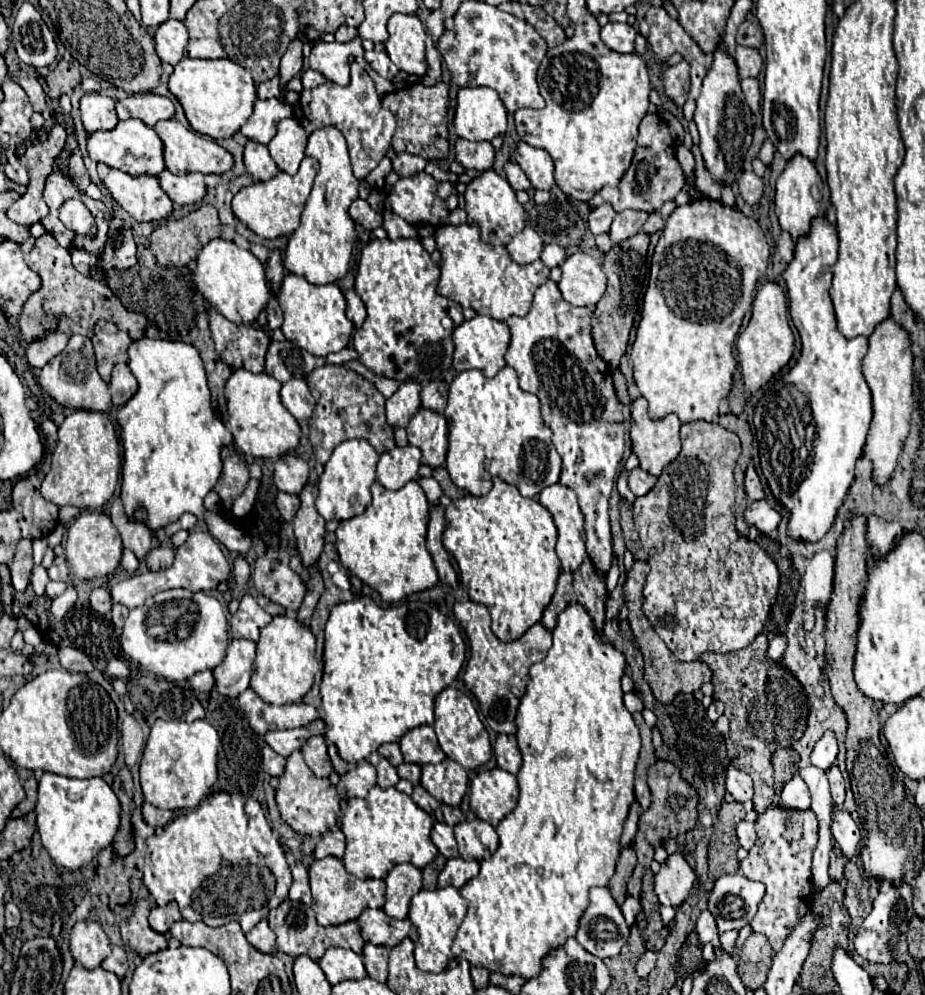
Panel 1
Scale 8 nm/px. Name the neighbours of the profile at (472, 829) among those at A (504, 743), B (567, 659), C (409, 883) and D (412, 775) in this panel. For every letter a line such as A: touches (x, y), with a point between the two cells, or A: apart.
A: apart
B: touches (496, 848)
C: apart
D: apart

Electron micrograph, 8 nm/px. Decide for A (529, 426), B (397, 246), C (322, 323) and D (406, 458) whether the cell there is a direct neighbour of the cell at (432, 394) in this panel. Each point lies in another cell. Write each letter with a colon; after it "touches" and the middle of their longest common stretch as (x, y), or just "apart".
A: touches (446, 399)
B: touches (431, 380)
C: apart
D: apart

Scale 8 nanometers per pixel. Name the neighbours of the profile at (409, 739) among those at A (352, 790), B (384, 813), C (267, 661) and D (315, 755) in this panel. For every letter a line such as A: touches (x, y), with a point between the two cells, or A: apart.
A: apart
B: apart
C: apart
D: apart

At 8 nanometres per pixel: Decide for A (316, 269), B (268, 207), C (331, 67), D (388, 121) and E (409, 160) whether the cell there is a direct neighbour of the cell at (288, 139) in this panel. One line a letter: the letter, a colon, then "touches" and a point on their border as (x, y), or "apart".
A: touches (306, 145)
B: touches (297, 169)
C: apart
D: touches (300, 125)
E: apart

